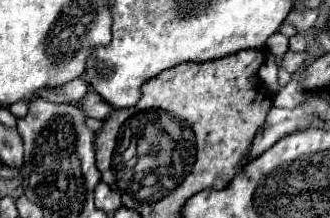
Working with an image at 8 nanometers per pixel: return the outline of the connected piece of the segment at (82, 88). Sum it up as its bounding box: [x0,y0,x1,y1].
[41,78,91,102]

